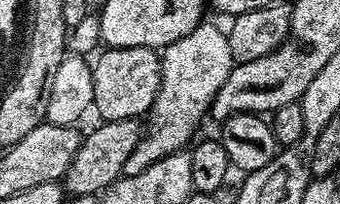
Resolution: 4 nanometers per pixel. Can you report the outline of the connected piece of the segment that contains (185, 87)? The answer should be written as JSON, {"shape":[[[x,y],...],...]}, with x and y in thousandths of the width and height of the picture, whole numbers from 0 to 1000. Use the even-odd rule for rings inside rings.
{"shape":[[[600,103],[562,162],[544,162],[544,181],[476,235],[468,314],[474,417],[429,569],[421,662],[391,750],[379,750],[379,789],[368,789],[362,858],[400,858],[415,828],[438,828],[438,809],[497,770],[512,740],[541,735],[576,676],[585,598],[618,549],[638,436],[662,417],[662,377],[674,377],[685,324],[668,157],[653,127],[629,132],[618,103]]]}

